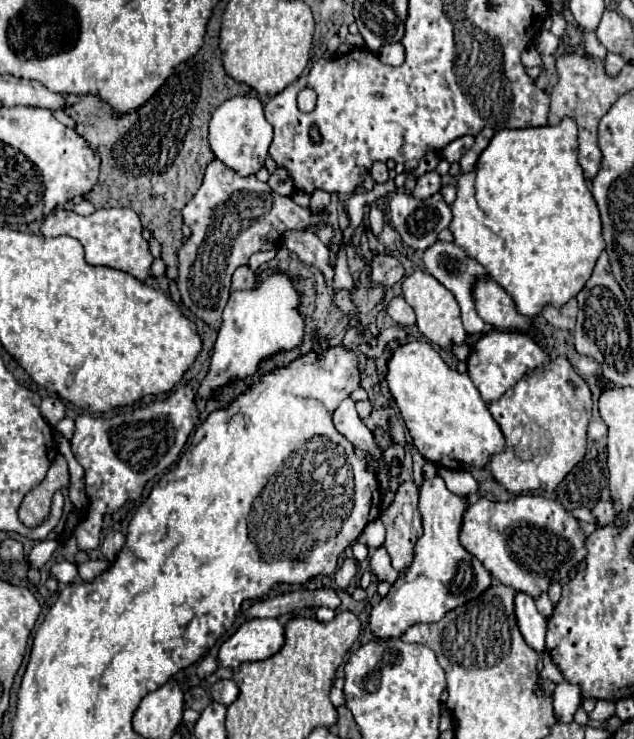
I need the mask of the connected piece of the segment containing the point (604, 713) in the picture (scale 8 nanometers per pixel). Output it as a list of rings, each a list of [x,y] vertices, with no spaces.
[[[597,701],[595,709],[589,713],[589,717],[609,717],[609,715],[615,715],[615,703],[613,701]]]

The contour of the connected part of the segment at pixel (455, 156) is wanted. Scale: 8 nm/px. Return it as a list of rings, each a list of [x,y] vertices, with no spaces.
[[[471,135],[459,137],[459,139],[451,141],[451,143],[441,151],[441,153],[443,153],[443,159],[447,159],[449,163],[459,161],[459,159],[461,159],[461,155],[463,155],[471,145],[473,145],[473,137],[471,137]]]

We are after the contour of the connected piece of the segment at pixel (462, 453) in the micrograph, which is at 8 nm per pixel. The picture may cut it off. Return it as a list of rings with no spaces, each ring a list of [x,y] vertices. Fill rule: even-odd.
[[[413,339],[399,345],[389,361],[385,381],[401,417],[409,429],[411,443],[437,467],[469,469],[485,467],[491,455],[505,449],[505,439],[491,417],[487,403],[467,373],[451,369],[427,341]]]

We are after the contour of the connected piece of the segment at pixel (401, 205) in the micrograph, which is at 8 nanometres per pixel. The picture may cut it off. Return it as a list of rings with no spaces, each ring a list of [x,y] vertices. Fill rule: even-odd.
[[[397,191],[391,199],[389,199],[389,219],[391,225],[399,231],[401,239],[413,247],[413,249],[421,249],[425,251],[427,247],[431,247],[437,241],[437,235],[449,227],[451,223],[451,209],[449,205],[443,201],[441,193],[429,197],[429,199],[415,199],[411,193],[407,191]]]

